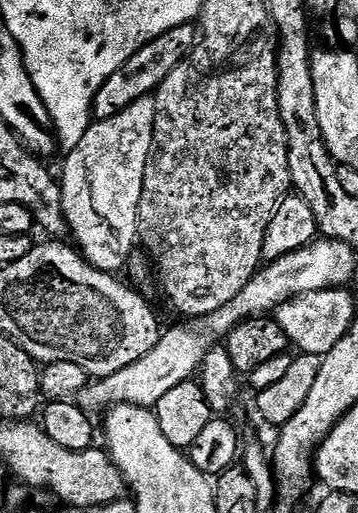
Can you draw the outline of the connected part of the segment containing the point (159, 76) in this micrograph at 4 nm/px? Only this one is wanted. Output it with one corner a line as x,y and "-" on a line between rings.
193,23
181,24
168,30
168,34
160,34
160,38
152,38
152,42
136,50
136,54
132,54
132,58
128,58
128,62
124,62
124,66
120,66
120,70
116,70
116,74
112,74
112,78
108,78
104,86
100,86
94,99
93,119
100,121
112,118
128,110
132,102
157,93
164,78
168,78
168,74
172,74
172,70
176,70
176,66
184,62
184,58
194,48
199,35
199,29

